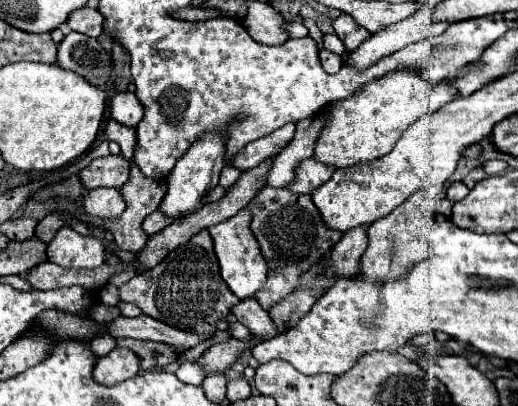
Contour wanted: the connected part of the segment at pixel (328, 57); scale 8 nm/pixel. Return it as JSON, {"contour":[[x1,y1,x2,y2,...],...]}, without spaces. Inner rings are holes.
{"contour":[[328,49,320,51,320,63,322,63,322,67,324,67,326,73,338,73,338,69,344,65,342,57,336,55,336,53,332,53,332,51,328,51]]}

